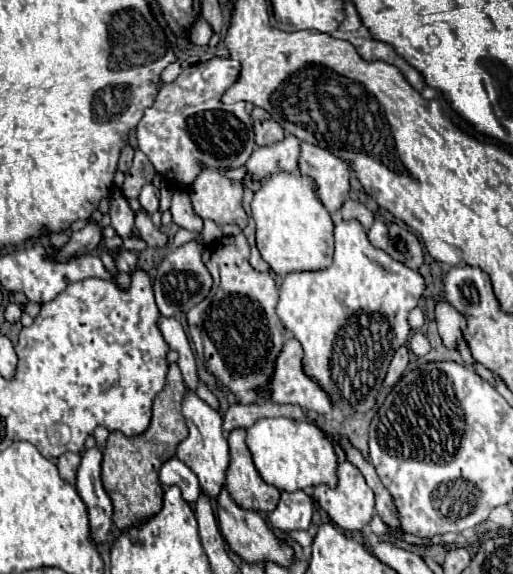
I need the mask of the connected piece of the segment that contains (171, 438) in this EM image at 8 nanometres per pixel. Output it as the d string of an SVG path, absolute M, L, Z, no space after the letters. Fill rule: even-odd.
M176 363L170 365L166 375L164 389L156 395L154 407L152 407L152 421L148 429L140 435L126 437L120 435L120 431L112 431L106 447L104 447L104 459L102 459L102 485L114 505L112 521L118 529L126 529L130 525L136 525L152 515L156 515L162 509L162 485L158 479L160 465L176 455L176 447L184 437L188 437L188 427L180 413L180 403L184 397L184 379L180 373L180 367Z

